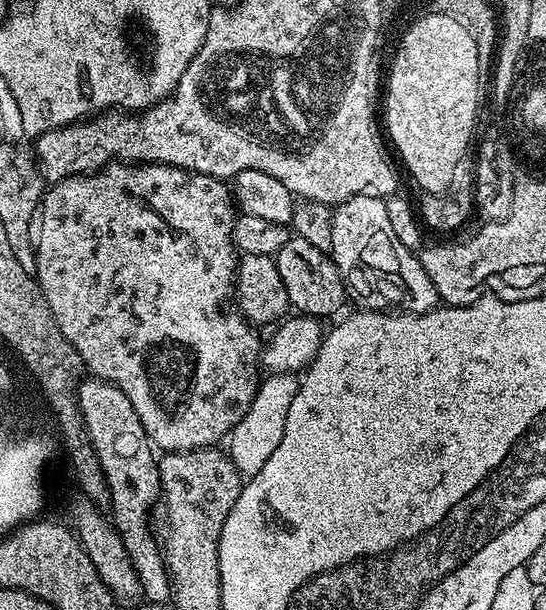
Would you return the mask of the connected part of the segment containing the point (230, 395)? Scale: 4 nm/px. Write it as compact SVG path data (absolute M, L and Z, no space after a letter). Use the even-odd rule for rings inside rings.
M115 160L107 162L101 170L92 174L77 174L62 182L53 183L42 195L40 217L36 222L34 259L38 265L38 286L48 300L48 308L62 335L81 356L83 367L93 377L120 388L120 392L124 392L124 396L132 400L132 408L136 416L140 416L140 424L144 424L147 439L162 452L217 447L221 443L218 441L221 438L223 441L248 412L258 390L258 370L260 371L264 342L263 339L258 339L259 331L246 321L236 301L236 275L240 254L234 244L235 217L236 202L232 197L231 187L223 179L181 170L179 166L131 164Z

